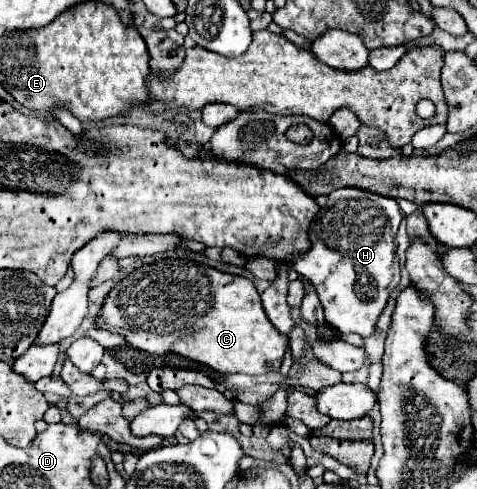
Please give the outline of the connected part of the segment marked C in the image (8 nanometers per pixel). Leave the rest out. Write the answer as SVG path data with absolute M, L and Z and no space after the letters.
M163 259L133 271L107 295L101 315L97 319L97 327L121 333L127 339L131 347L127 345L127 349L115 349L115 357L127 367L131 367L131 351L139 351L139 355L141 351L155 355L165 355L173 351L187 359L199 361L219 373L265 375L281 367L289 349L289 337L283 337L283 333L279 333L275 325L271 325L267 313L263 311L260 295L249 279L221 273L209 265L189 259Z

